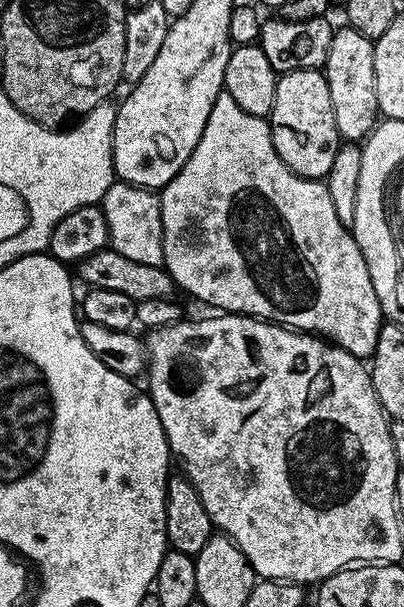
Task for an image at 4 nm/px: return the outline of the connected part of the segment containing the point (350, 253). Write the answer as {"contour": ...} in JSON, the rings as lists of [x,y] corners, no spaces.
{"contour":[[[224,91],[215,99],[215,107],[211,107],[211,115],[207,119],[207,127],[203,127],[203,135],[191,151],[191,159],[183,163],[179,175],[171,179],[165,188],[160,190],[161,218],[163,219],[163,259],[164,268],[171,275],[174,286],[185,293],[190,293],[197,301],[205,305],[214,305],[214,310],[224,311],[229,315],[256,317],[262,321],[272,321],[274,325],[284,325],[294,331],[304,331],[316,335],[341,349],[346,349],[353,357],[372,358],[375,347],[379,343],[379,331],[383,324],[383,314],[379,295],[375,295],[375,287],[371,287],[371,275],[367,271],[367,263],[363,259],[363,251],[359,251],[359,243],[355,243],[352,232],[339,223],[339,215],[335,215],[335,203],[331,203],[331,195],[327,191],[324,180],[295,175],[279,159],[275,151],[275,143],[271,139],[269,122],[266,118],[247,115],[235,99]]]}

